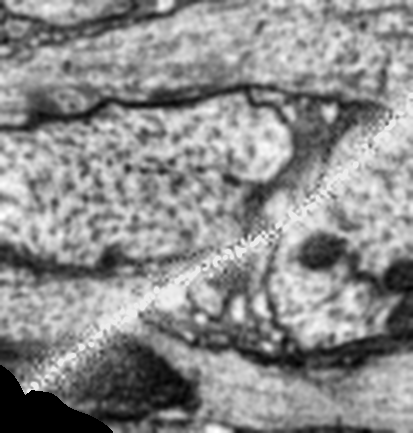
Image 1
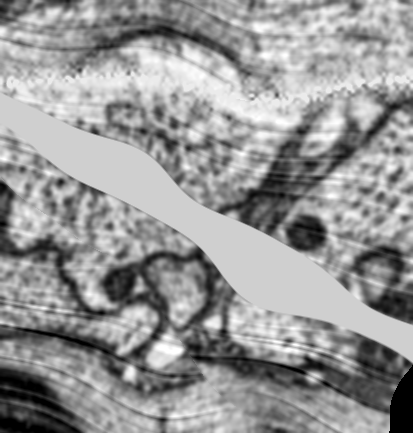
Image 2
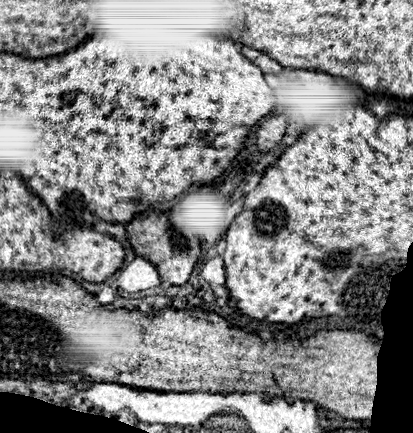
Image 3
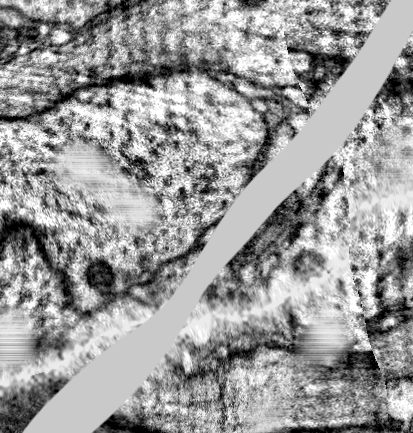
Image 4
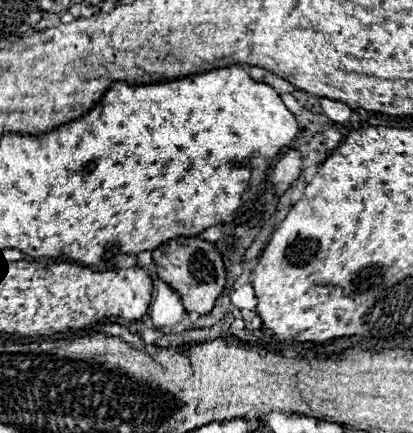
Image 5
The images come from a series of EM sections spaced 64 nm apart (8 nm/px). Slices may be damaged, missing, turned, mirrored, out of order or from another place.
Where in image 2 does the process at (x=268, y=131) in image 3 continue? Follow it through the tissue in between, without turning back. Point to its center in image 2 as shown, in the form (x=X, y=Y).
(x=329, y=130)

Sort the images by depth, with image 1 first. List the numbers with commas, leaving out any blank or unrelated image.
1, 5, 3, 4, 2

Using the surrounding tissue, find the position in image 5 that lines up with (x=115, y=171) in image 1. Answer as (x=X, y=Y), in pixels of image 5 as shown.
(x=122, y=170)

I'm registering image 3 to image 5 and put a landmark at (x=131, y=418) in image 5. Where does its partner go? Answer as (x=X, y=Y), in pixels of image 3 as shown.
(x=61, y=357)

